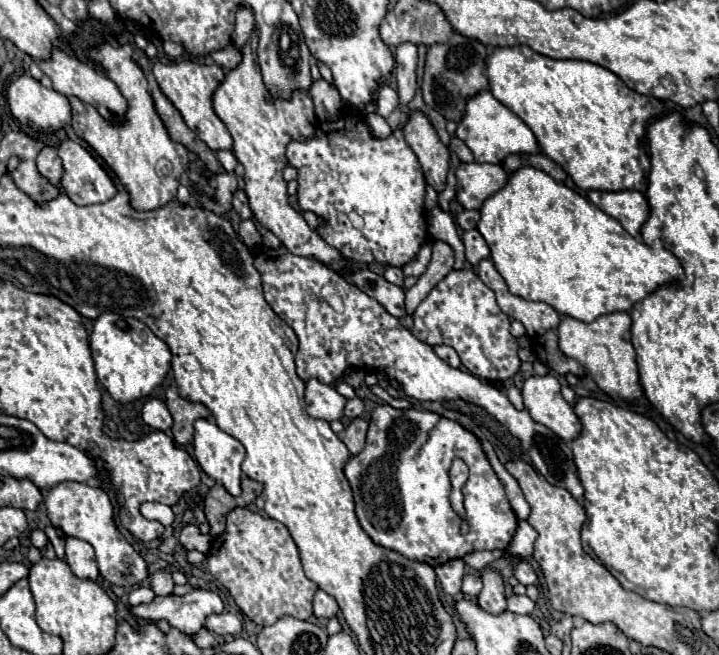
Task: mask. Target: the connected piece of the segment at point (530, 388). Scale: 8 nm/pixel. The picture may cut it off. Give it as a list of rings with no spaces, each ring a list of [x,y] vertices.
[[[532,375],[526,379],[522,397],[524,407],[530,411],[536,423],[546,425],[568,443],[580,437],[580,419],[576,417],[574,407],[562,397],[560,383],[554,375]]]

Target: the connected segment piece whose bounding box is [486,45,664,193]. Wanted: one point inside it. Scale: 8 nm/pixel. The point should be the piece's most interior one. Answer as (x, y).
(585, 118)

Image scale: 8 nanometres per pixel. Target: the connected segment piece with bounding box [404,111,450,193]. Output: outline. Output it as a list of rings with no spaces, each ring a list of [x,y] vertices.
[[[410,113],[410,121],[404,127],[404,137],[414,155],[418,157],[428,185],[432,185],[438,193],[444,191],[446,173],[450,167],[450,151],[438,139],[438,133],[434,131],[424,113]]]

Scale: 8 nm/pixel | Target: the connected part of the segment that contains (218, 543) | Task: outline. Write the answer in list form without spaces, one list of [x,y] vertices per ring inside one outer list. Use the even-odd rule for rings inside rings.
[[[236,507],[226,517],[226,531],[212,541],[212,547],[206,555],[208,571],[222,583],[222,587],[228,589],[236,605],[242,609],[244,615],[248,615],[258,625],[272,625],[282,615],[290,615],[296,619],[310,619],[312,617],[312,597],[318,589],[314,581],[310,581],[304,575],[302,561],[298,547],[294,539],[290,537],[288,529],[270,517],[262,517],[246,507]]]

